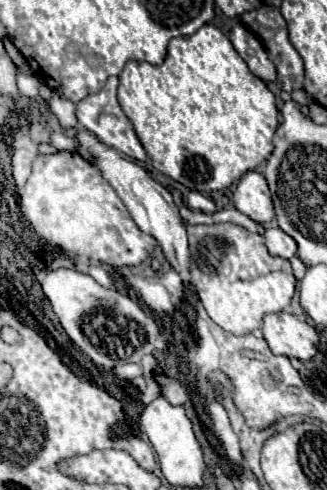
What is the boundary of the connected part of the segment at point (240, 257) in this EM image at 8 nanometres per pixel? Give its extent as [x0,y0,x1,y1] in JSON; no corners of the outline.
[186,223,296,335]

